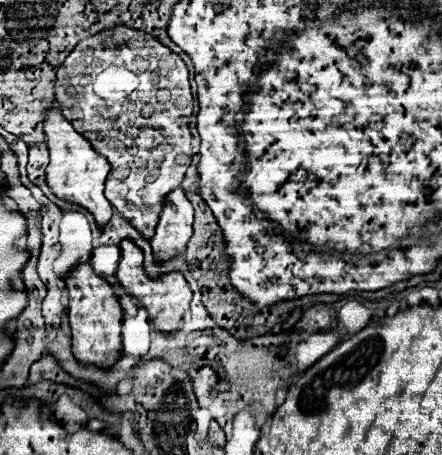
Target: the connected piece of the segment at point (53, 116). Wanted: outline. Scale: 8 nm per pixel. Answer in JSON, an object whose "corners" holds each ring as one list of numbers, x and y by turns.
{"corners":[[54,104,54,108,46,112,44,132,46,132,46,146,50,152,50,164,46,168,46,184,60,200,88,210,94,216,96,226,104,230,104,226,112,218,112,204,104,198,104,180,108,176,108,164,106,160,102,160,104,156,96,156,96,152,92,152,92,146,78,136,72,124,68,124,68,120,62,118,58,104]]}

